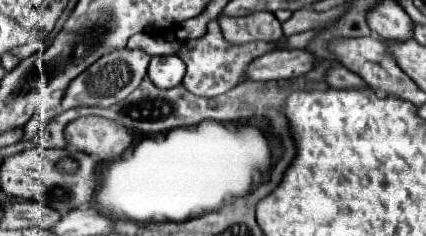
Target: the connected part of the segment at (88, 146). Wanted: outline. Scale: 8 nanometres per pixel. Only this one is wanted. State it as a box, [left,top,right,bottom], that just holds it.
[64,115,132,161]

